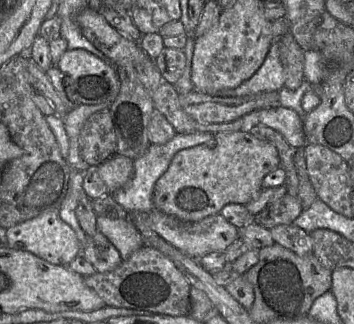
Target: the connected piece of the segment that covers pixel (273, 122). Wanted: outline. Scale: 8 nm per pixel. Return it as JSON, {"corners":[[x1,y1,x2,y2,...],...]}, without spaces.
{"corners":[[283,106,261,109,227,123,208,123,206,132,247,131,255,125,264,125,279,132,296,149,303,149,305,138,301,116,293,109]]}

